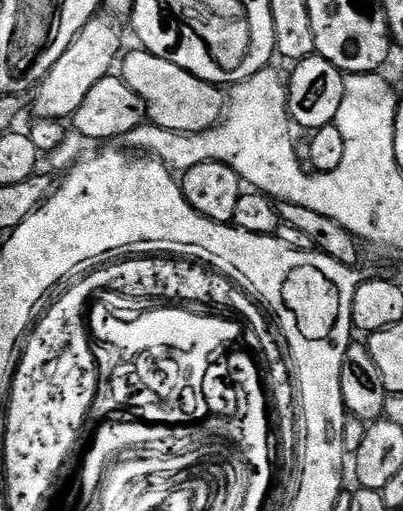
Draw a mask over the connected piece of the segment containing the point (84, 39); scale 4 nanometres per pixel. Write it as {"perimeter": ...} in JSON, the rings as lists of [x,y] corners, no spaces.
{"perimeter":[[[95,16],[95,18],[86,25],[68,44],[64,56],[52,64],[52,72],[44,76],[44,80],[33,91],[35,119],[73,119],[76,108],[84,104],[84,96],[92,92],[92,87],[100,84],[100,80],[111,77],[113,68],[119,61],[120,53],[118,49],[122,46],[122,38],[118,35],[118,30],[110,22],[111,19],[106,16]]]}

